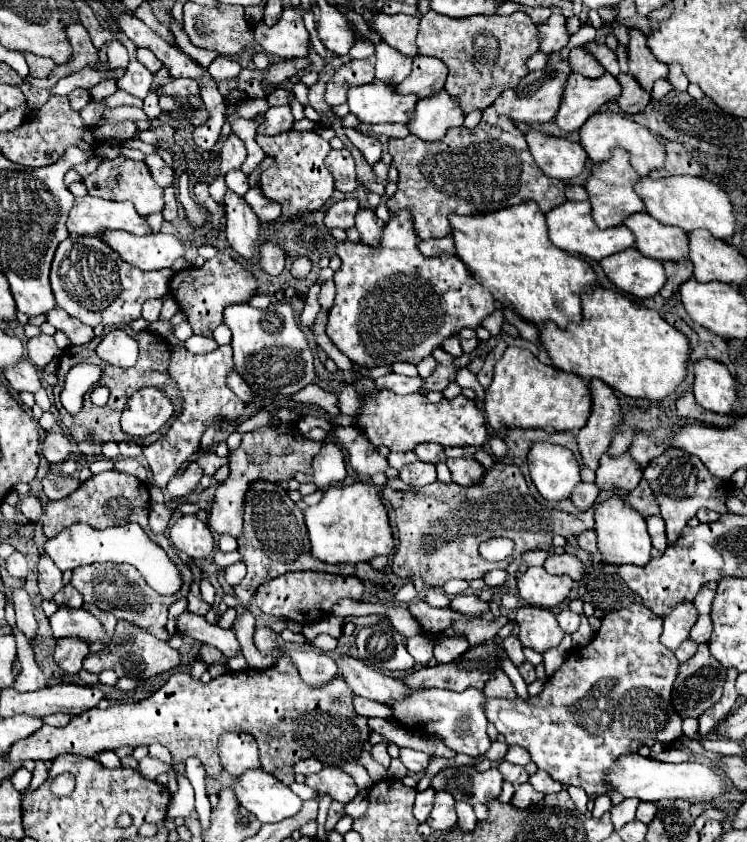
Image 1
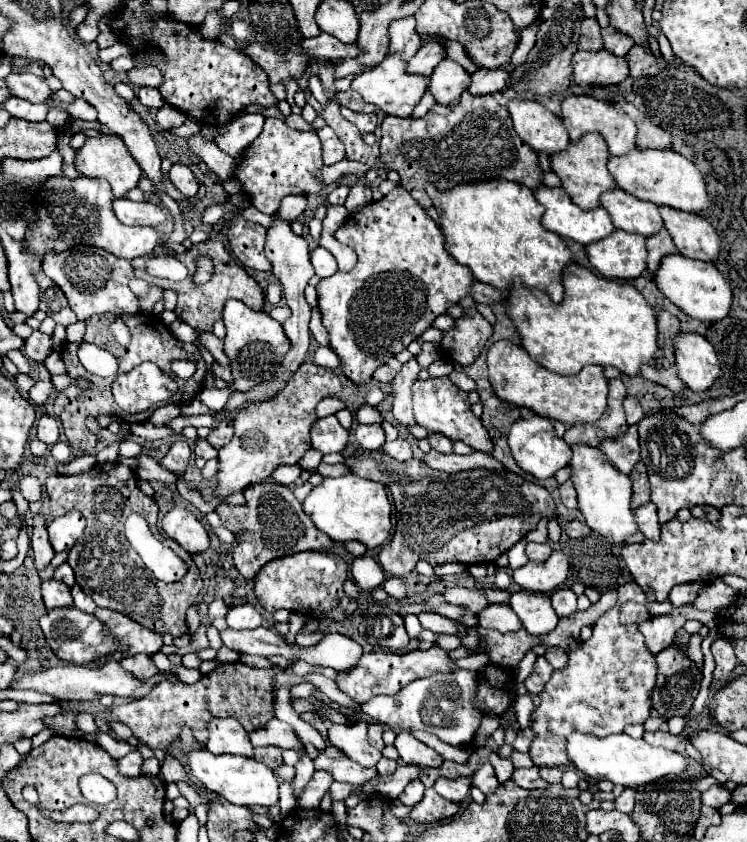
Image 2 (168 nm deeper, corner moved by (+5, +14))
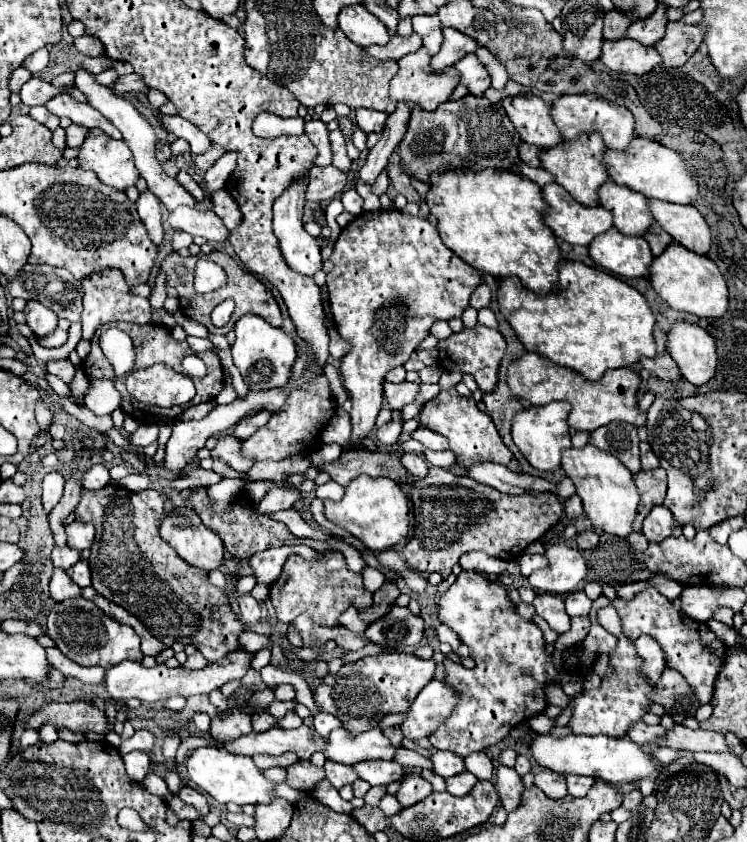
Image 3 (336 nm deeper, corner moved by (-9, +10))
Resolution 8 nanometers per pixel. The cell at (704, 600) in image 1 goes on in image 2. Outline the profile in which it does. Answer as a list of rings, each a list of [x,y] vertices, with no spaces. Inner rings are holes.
[[[694,583],[694,585],[676,585],[676,587],[670,591],[668,599],[672,601],[672,605],[686,605],[686,603],[692,601],[692,597],[696,597],[696,591],[700,589],[700,585],[702,585],[702,583]]]

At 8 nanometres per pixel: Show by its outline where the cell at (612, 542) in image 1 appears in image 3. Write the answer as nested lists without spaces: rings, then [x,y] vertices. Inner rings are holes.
[[[590,443],[582,449],[572,447],[562,453],[562,469],[574,481],[576,493],[580,495],[580,499],[584,503],[584,511],[590,517],[594,527],[600,527],[602,531],[622,537],[622,539],[634,531],[632,521],[636,517],[640,493],[634,485],[632,473],[614,455],[594,447]]]

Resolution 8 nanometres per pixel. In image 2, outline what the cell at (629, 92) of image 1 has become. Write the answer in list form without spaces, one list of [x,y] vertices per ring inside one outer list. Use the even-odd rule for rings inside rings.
[[[634,45],[628,55],[628,65],[630,65],[630,77],[644,77],[644,75],[656,75],[660,73],[666,65],[660,63],[660,59],[652,53],[652,49],[644,49],[644,45]]]

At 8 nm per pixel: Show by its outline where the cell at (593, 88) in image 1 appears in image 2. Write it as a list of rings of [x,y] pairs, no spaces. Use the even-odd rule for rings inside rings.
[[[606,49],[576,51],[572,63],[578,85],[616,85],[630,75],[626,57],[616,57]]]

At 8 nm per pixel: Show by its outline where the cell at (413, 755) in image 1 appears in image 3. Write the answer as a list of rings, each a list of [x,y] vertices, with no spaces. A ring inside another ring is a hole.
[[[430,749],[430,761],[434,765],[434,773],[442,775],[444,779],[454,777],[464,771],[464,759],[454,753],[442,753],[436,749]]]

